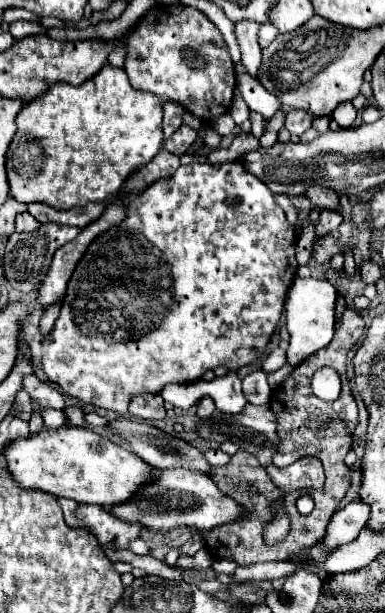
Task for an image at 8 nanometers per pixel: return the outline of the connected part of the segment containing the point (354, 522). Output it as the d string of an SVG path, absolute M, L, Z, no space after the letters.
M351 502L345 508L337 510L327 526L323 546L327 552L333 552L339 546L353 542L369 518L369 508L363 502Z

